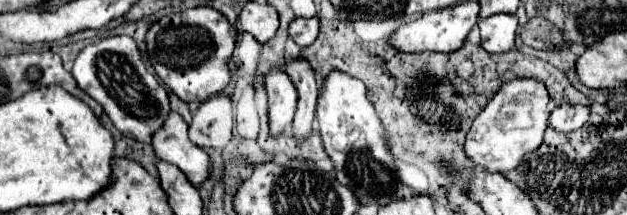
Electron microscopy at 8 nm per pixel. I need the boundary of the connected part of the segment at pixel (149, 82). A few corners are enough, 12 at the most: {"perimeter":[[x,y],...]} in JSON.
{"perimeter":[[130,37],[84,47],[72,77],[114,127],[150,143],[166,89]]}

